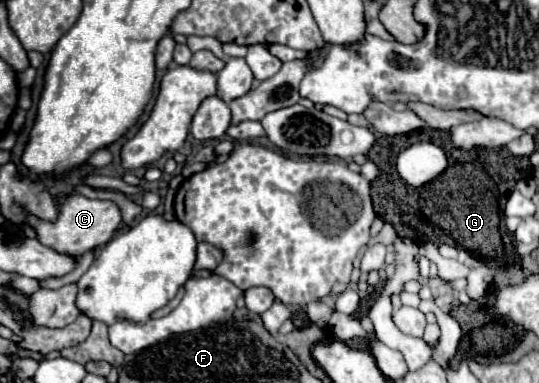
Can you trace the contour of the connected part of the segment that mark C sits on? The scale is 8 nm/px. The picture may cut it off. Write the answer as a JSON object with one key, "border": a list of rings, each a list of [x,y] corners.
{"border":[[[74,195],[68,199],[60,201],[60,209],[58,209],[58,221],[56,223],[46,223],[40,221],[36,217],[30,217],[28,223],[32,227],[36,227],[38,231],[38,241],[46,247],[54,247],[60,253],[70,253],[80,257],[84,251],[98,247],[102,243],[108,243],[110,237],[114,235],[114,231],[118,229],[122,221],[122,213],[120,207],[114,201],[100,201],[100,199],[88,199],[82,195]]]}

